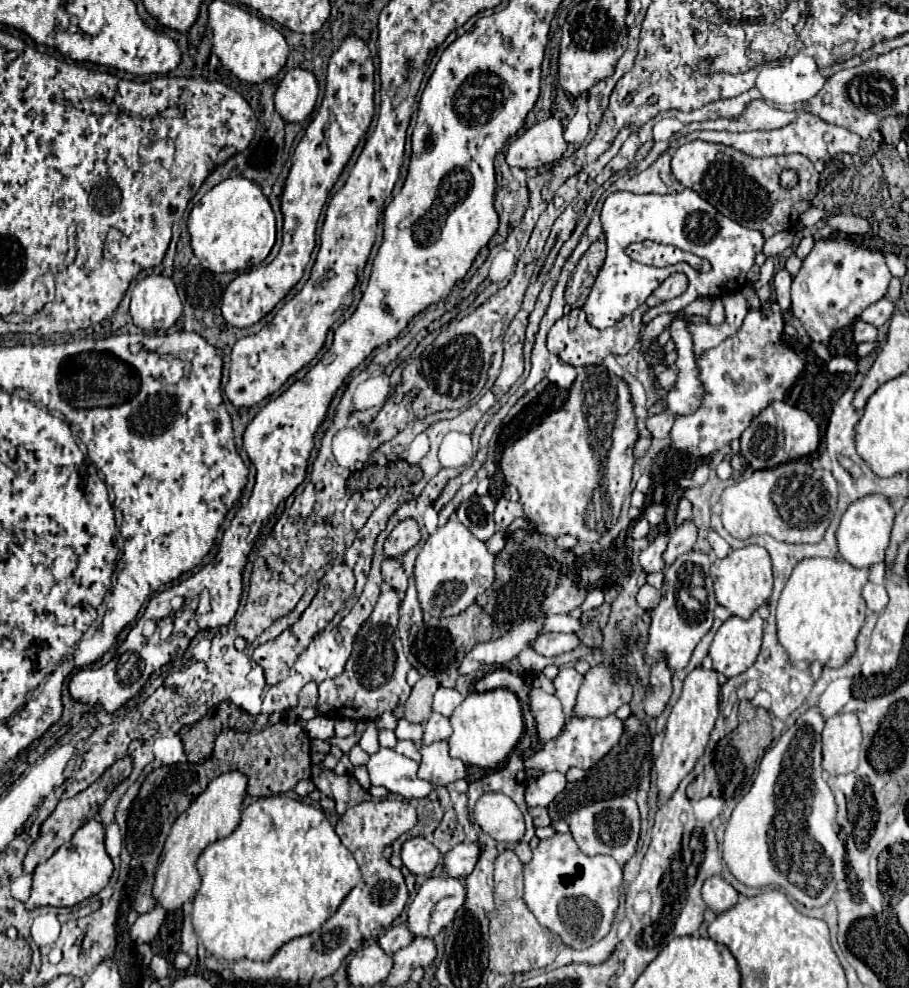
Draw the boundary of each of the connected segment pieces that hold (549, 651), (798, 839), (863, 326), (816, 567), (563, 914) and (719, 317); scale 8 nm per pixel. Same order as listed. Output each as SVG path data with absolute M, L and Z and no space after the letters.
M544 633L534 641L536 653L544 657L558 657L562 653L568 653L580 645L578 637L572 633Z
M814 705L814 707L810 707L806 713L802 713L802 715L796 719L796 723L780 737L780 741L776 743L776 747L772 747L772 749L766 751L766 755L764 755L762 761L760 761L758 775L756 775L756 779L754 779L754 783L752 783L750 793L748 793L748 795L736 805L736 809L732 811L732 817L730 817L728 825L726 825L724 843L722 843L724 861L726 861L728 869L730 869L730 873L732 873L740 883L744 883L744 885L748 885L748 887L776 887L776 885L782 885L782 889L784 889L790 897L794 897L798 903L802 903L802 905L808 907L808 909L810 909L810 907L824 907L824 905L832 899L832 895L834 895L834 891L836 891L836 883L838 883L838 877L836 877L836 875L844 875L844 843L838 839L836 829L834 829L837 805L836 801L834 801L834 795L832 795L832 791L830 791L830 787L828 787L828 783L822 779L822 767L820 767L820 759L822 759L822 755L820 755L820 733L822 733L822 729L824 729L822 709L820 709L818 705Z
M858 319L854 323L854 341L862 343L862 341L876 341L876 327Z
M802 559L778 601L776 625L778 641L788 651L790 661L820 661L828 667L840 667L854 651L854 641L866 619L862 587L868 583L870 569L856 569L842 559Z
M570 833L542 839L534 857L524 865L524 901L540 925L554 931L564 945L586 949L600 941L612 925L620 901L622 867L610 855L584 855Z
M720 299L714 301L714 305L712 305L712 309L710 309L708 321L710 321L710 325L720 325L720 323L724 321L724 305L722 305Z

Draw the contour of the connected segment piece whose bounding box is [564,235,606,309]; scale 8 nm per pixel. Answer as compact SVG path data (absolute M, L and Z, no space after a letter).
M604 235L598 237L598 241L594 241L588 251L582 255L580 263L576 265L576 269L572 271L570 279L568 279L568 285L566 285L566 305L570 309L576 309L576 307L582 307L588 293L590 293L590 287L604 263L604 257L606 257L606 239Z

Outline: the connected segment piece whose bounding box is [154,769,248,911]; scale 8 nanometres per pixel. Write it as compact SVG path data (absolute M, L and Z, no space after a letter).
M234 769L224 775L218 775L208 783L208 787L198 797L194 797L188 811L184 811L184 815L180 815L172 825L160 863L156 867L156 881L154 881L154 897L158 905L162 905L166 911L174 911L182 907L184 901L194 899L200 887L196 861L208 845L232 835L234 829L240 825L240 813L246 789L248 789L248 777L244 773Z

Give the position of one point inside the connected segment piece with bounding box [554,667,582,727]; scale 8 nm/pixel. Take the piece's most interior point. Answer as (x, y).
(567, 681)

